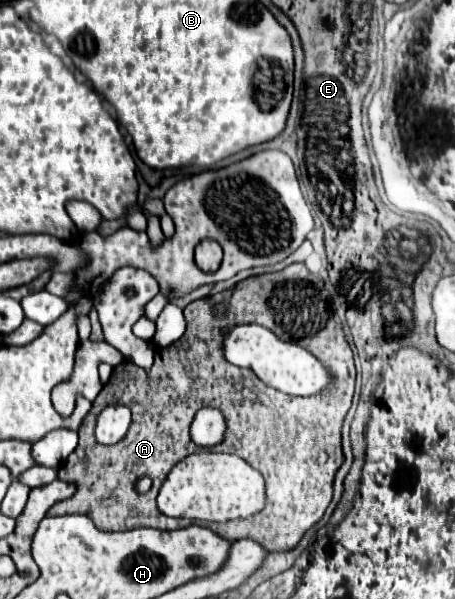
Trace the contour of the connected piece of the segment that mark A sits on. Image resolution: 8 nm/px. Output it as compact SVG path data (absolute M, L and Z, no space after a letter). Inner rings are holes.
M293 263L285 267L283 271L277 273L265 273L257 277L249 277L241 283L237 283L233 289L225 293L211 295L209 299L197 299L189 303L185 309L185 321L187 329L183 337L169 347L159 347L155 349L155 363L151 369L141 369L133 365L131 361L119 363L113 373L109 383L103 387L97 377L95 381L83 381L83 391L101 391L97 393L97 399L93 401L93 407L89 415L83 419L79 427L79 445L77 449L69 455L65 465L59 469L59 479L75 483L75 495L53 505L47 515L69 515L69 513L81 513L89 515L95 525L103 531L127 531L127 529L137 529L137 527L153 527L153 529L181 529L187 525L193 525L193 521L183 521L183 519L171 519L159 513L155 505L157 491L161 483L165 481L167 473L175 467L175 463L183 461L187 455L195 451L217 451L217 453L233 453L243 457L251 467L261 471L267 483L267 507L263 513L257 513L253 519L247 521L237 521L237 523L211 523L211 531L219 533L223 539L235 543L239 539L253 539L263 545L267 553L285 553L297 547L297 543L303 539L305 531L311 529L319 519L325 515L331 499L333 499L333 479L337 469L341 467L345 455L341 447L341 427L345 421L345 415L351 407L351 397L353 397L353 385L355 385L355 365L353 365L353 353L345 341L345 335L341 331L341 323L335 321L335 315L331 311L331 299L327 295L327 289L321 281L317 281L303 263ZM219 303L229 303L229 309L221 315L215 313L215 305ZM239 323L259 323L267 329L271 329L277 337L285 337L291 341L297 341L303 345L307 351L311 351L317 359L323 359L325 365L331 365L333 375L335 375L335 385L333 393L321 393L315 397L291 397L283 395L281 391L275 391L273 387L263 385L259 377L251 369L241 369L235 367L227 361L223 361L221 355L221 341L223 337ZM107 405L129 405L133 413L131 427L127 435L117 443L117 445L101 445L95 441L95 419L97 415L107 407ZM201 407L215 407L223 413L227 431L225 439L219 445L213 447L199 447L193 443L189 435L191 421L195 413ZM141 477L151 477L153 485L147 493L137 491L137 481Z

